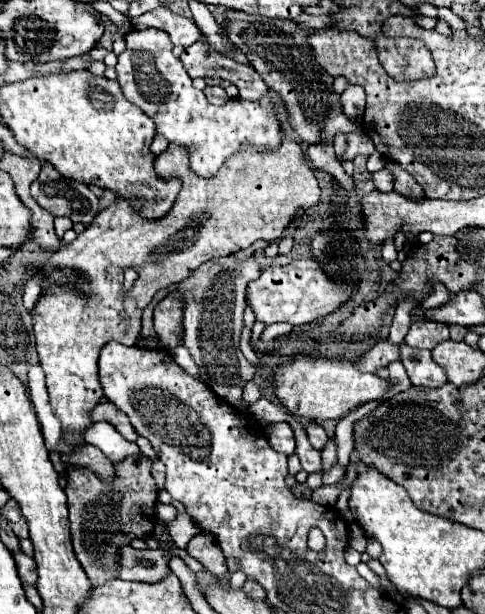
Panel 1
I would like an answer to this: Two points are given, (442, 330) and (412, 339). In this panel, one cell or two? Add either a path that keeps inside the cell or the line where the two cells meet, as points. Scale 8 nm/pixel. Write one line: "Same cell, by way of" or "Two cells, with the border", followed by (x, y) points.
Same cell, by way of (427, 334)

